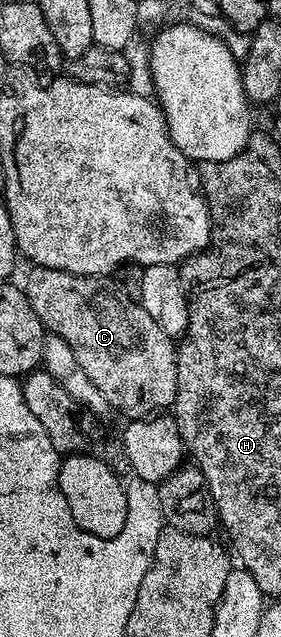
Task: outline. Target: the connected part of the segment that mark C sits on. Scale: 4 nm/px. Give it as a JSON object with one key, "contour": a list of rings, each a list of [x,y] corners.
{"contour":[[[29,267],[28,277],[22,281],[22,287],[30,306],[34,306],[34,314],[44,324],[49,333],[60,336],[70,350],[74,350],[74,358],[78,358],[78,366],[86,370],[90,382],[102,390],[109,409],[118,411],[124,418],[147,418],[173,403],[176,399],[176,350],[173,337],[166,335],[162,326],[146,314],[139,302],[131,300],[120,288],[115,279],[108,276],[75,276],[53,268]]]}

